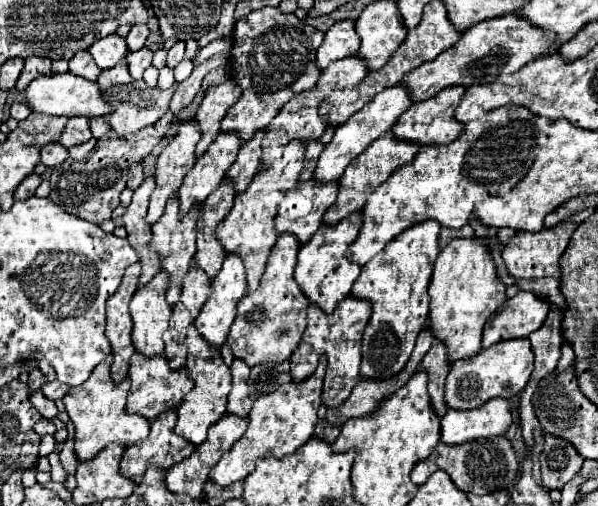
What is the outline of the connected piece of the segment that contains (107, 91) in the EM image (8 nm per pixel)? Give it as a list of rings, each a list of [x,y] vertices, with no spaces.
[[[122,59],[122,63],[118,63],[118,67],[102,71],[96,83],[100,85],[102,97],[114,107],[114,111],[110,115],[104,115],[104,119],[106,119],[106,123],[110,123],[110,131],[118,133],[118,135],[136,133],[138,129],[156,123],[168,111],[168,103],[172,99],[172,91],[170,89],[168,91],[148,89],[148,85],[142,79],[140,81],[132,79],[126,59]]]

